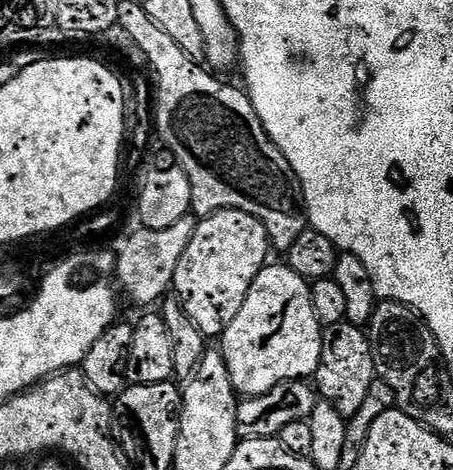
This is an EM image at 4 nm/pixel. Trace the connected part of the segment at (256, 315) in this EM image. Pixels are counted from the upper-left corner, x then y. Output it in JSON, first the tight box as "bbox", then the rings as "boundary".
{"bbox":[221,263,323,399],"boundary":[[[280,263],[268,264],[253,279],[249,287],[249,295],[245,295],[245,303],[241,303],[241,311],[237,311],[234,319],[228,323],[221,334],[221,352],[229,367],[229,379],[233,383],[236,394],[247,399],[254,399],[268,393],[273,387],[284,383],[292,383],[298,377],[310,378],[319,370],[319,360],[323,343],[321,326],[313,311],[311,285],[306,277],[297,275],[290,265]]]}

